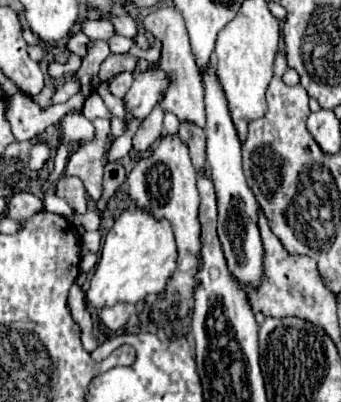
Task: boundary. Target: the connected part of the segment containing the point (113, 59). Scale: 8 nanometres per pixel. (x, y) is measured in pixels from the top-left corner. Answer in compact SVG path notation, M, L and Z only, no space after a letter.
M110 54L106 60L104 60L104 64L102 64L102 68L100 68L100 72L98 72L98 76L96 76L96 80L94 82L106 82L110 76L116 76L118 72L124 72L124 70L134 70L136 68L136 62L138 62L138 58L136 56L126 56L126 54Z

